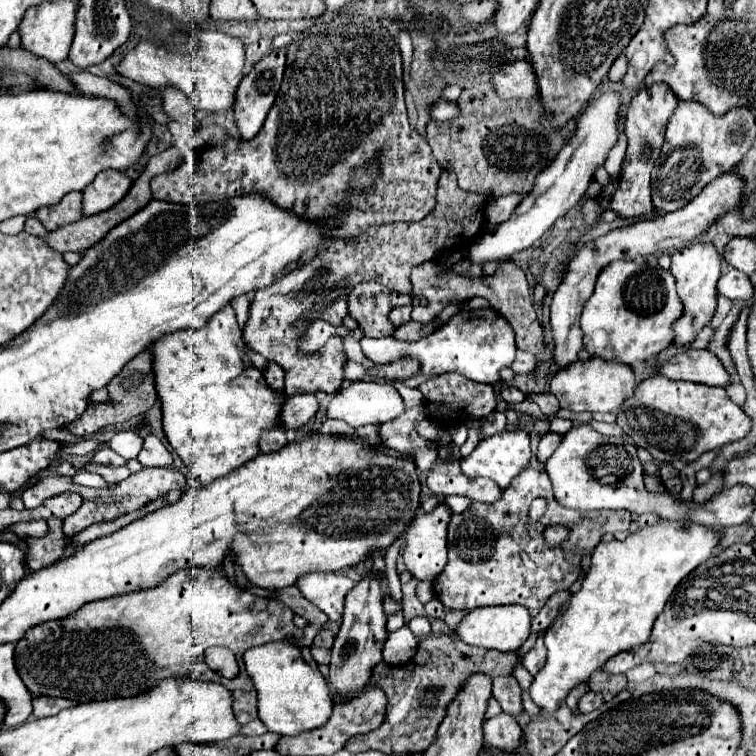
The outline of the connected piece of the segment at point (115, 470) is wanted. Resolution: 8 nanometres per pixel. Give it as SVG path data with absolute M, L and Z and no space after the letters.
M87 461L87 463L81 467L81 471L97 473L97 475L105 477L109 485L115 485L115 483L119 483L121 479L125 479L125 477L129 477L129 475L131 475L131 471L129 471L127 467L109 467L109 465L93 463L93 461Z

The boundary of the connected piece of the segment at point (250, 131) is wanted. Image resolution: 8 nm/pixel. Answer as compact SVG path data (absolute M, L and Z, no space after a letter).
M277 49L277 51L269 53L267 57L263 57L259 63L255 63L251 73L245 75L243 81L239 83L233 109L235 109L235 123L239 127L241 139L245 139L245 141L253 139L261 131L263 121L277 97L277 91L279 91L279 85L283 79L283 71L285 71L285 49Z

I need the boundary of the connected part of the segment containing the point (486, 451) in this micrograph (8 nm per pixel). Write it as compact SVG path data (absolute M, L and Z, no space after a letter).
M501 431L493 437L487 437L487 439L481 439L479 445L475 447L475 451L461 459L461 471L467 475L467 477L489 477L493 479L501 489L509 487L511 479L521 473L527 463L531 459L531 449L529 449L529 433L527 431Z

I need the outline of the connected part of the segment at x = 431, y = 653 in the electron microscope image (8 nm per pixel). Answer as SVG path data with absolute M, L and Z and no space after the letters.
M449 637L423 639L417 647L415 657L405 665L389 665L381 661L377 667L373 667L371 683L385 691L389 697L387 719L379 729L367 735L351 737L345 743L345 749L351 753L363 753L371 749L381 749L385 753L423 753L425 747L433 743L433 735L437 735L437 727L445 717L445 707L457 693L457 687L461 687L461 679L469 675L469 671L485 671L489 673L489 677L509 675L513 673L517 661L517 651L489 651L467 645L463 641L455 643Z

